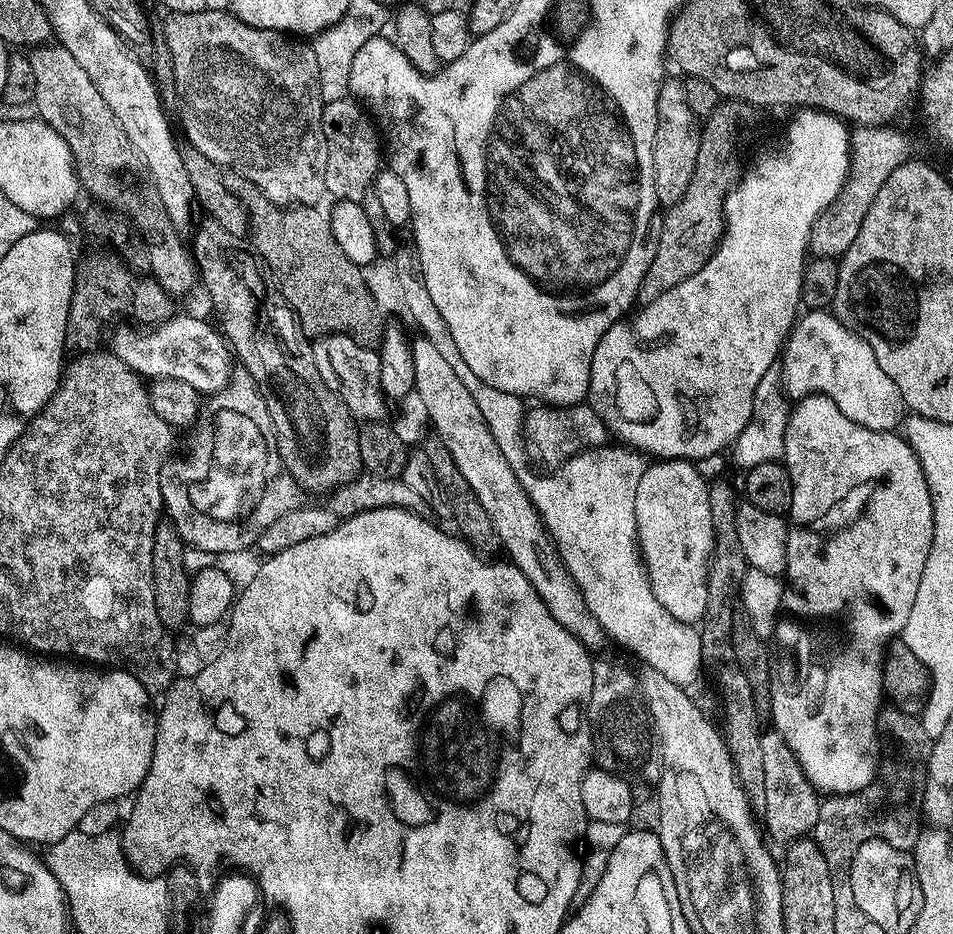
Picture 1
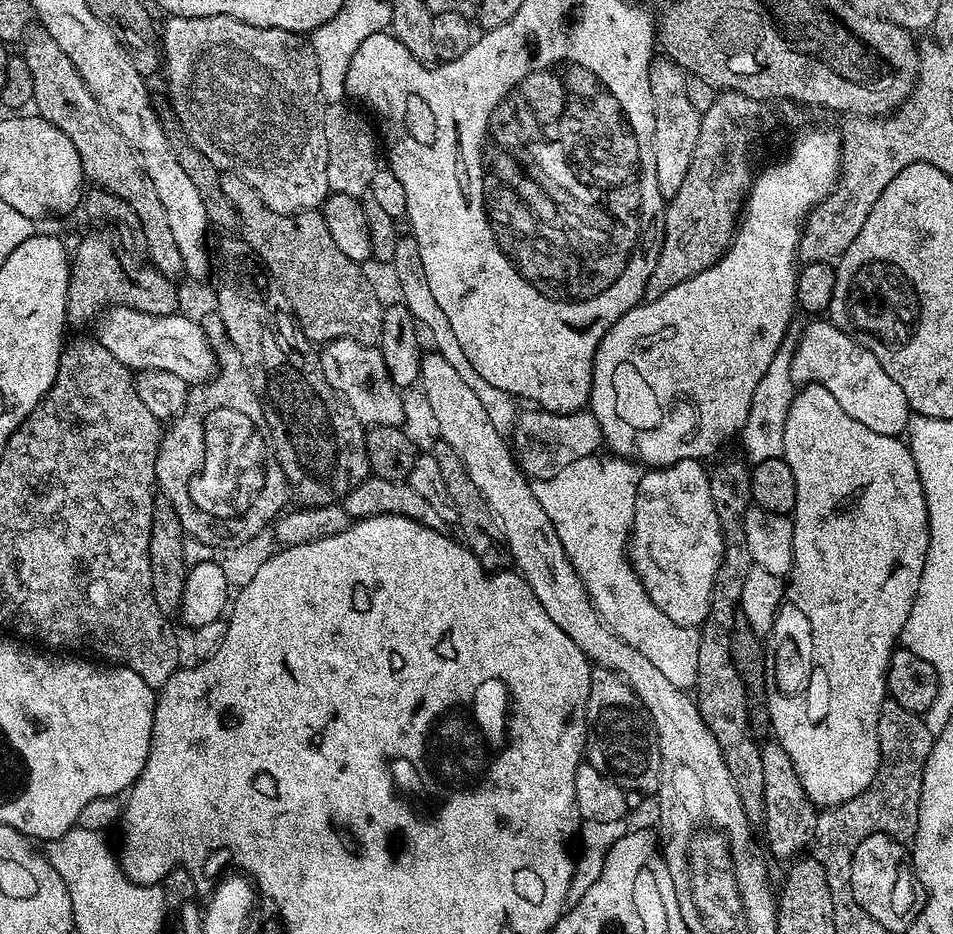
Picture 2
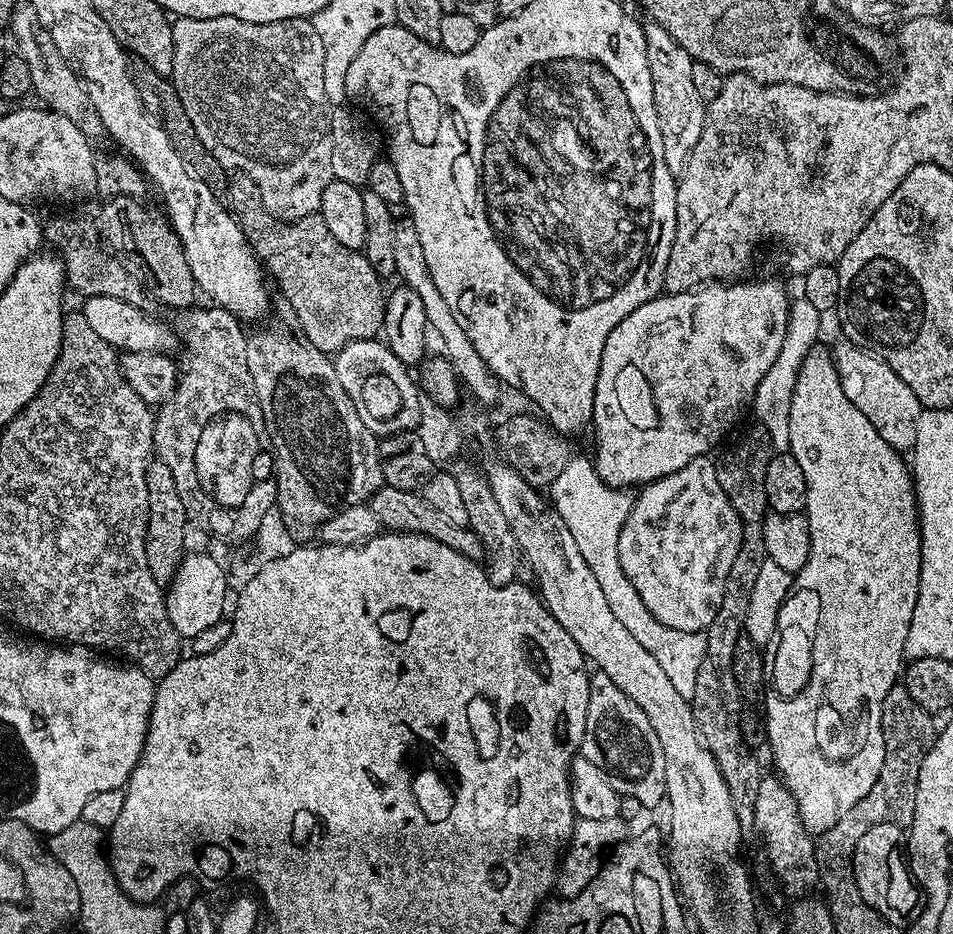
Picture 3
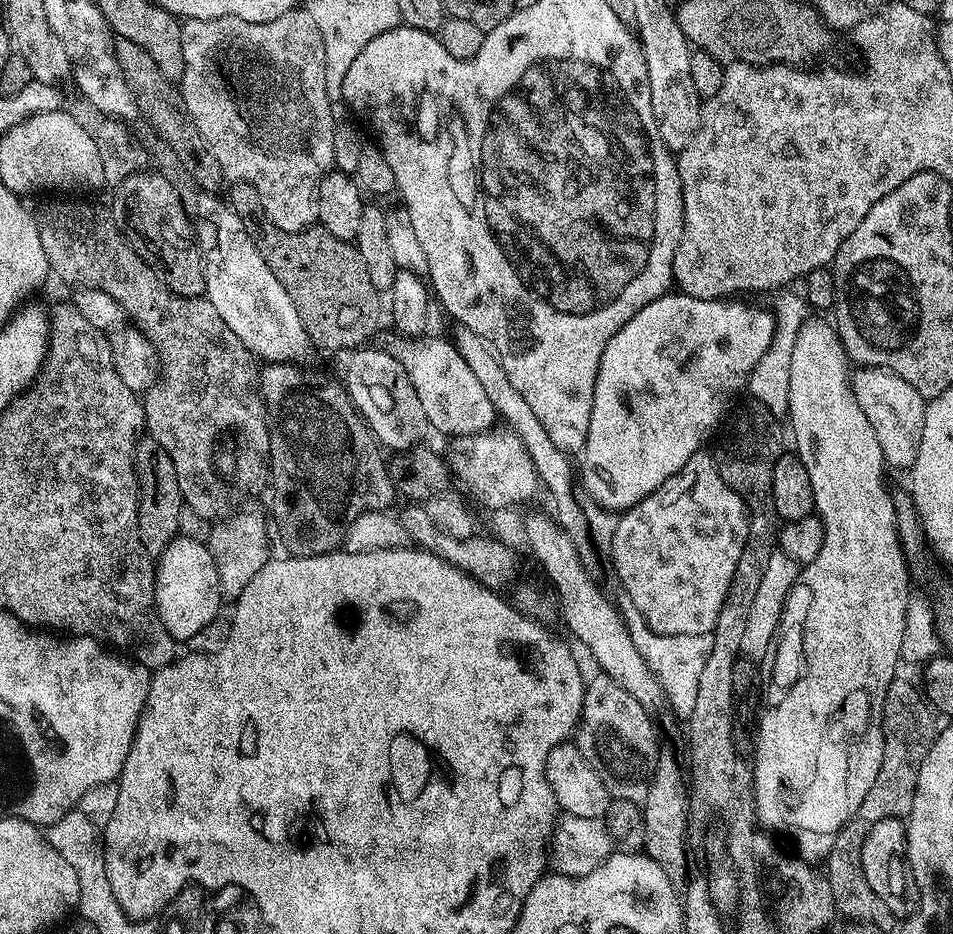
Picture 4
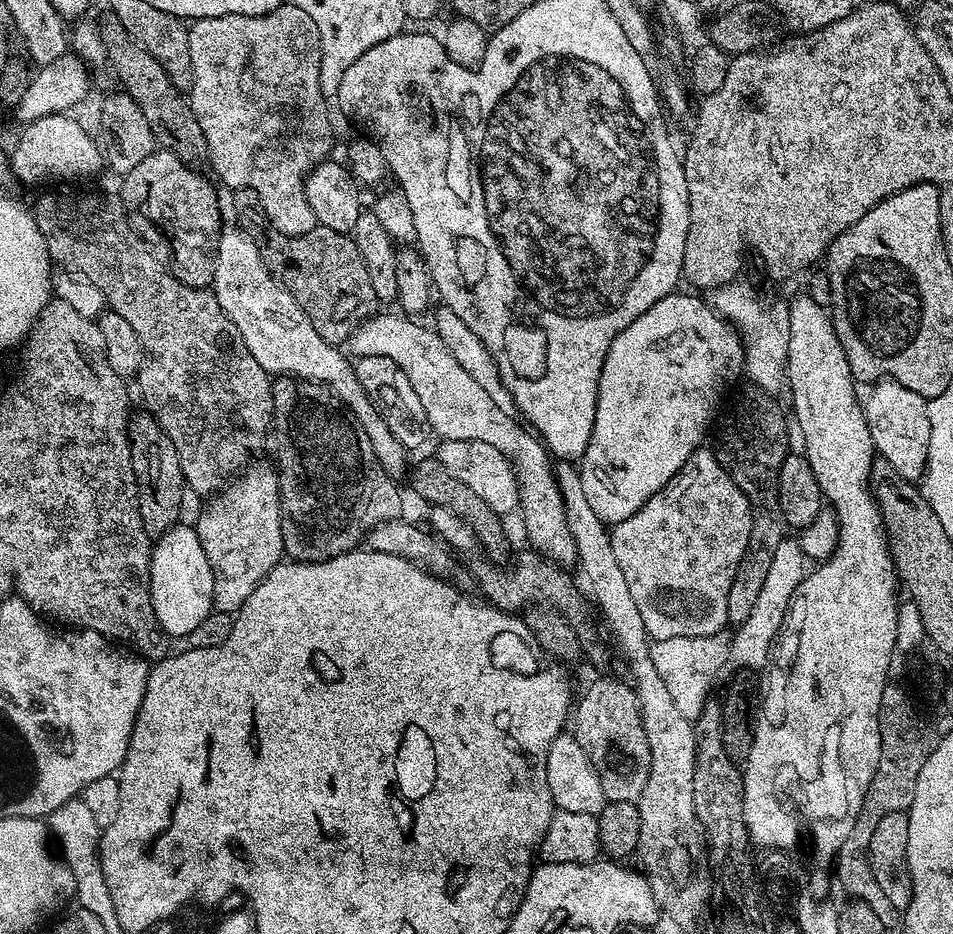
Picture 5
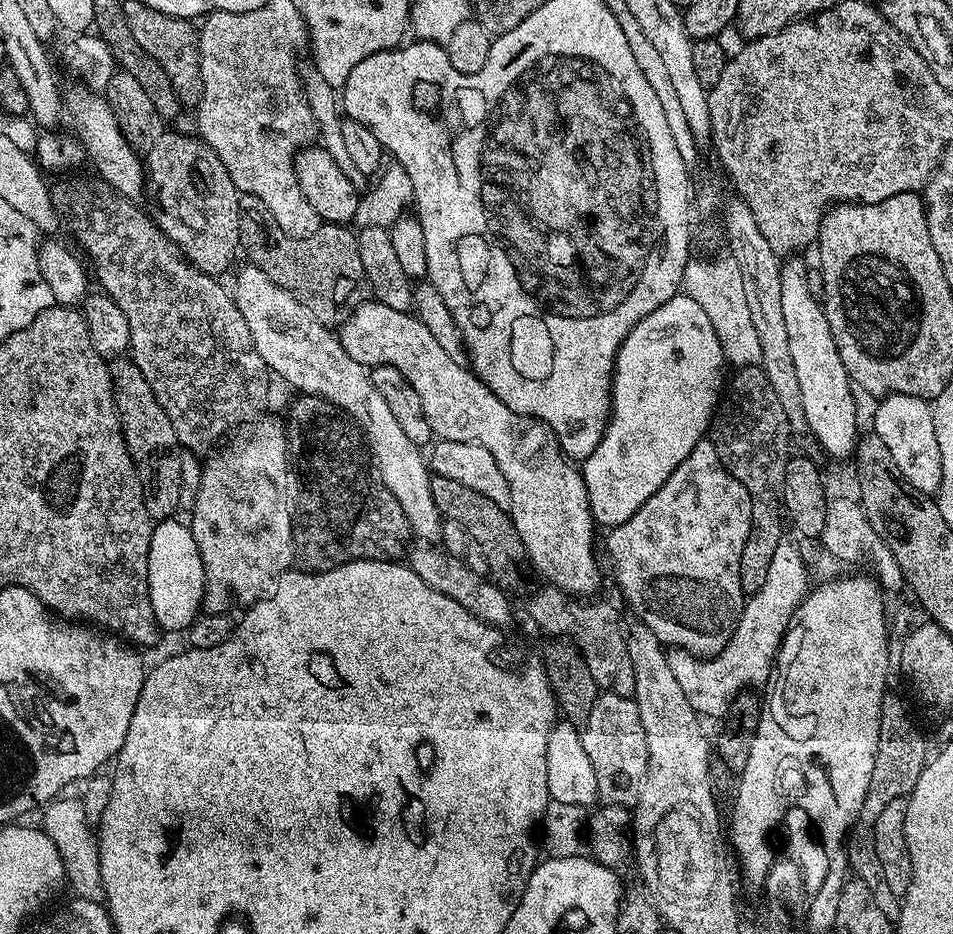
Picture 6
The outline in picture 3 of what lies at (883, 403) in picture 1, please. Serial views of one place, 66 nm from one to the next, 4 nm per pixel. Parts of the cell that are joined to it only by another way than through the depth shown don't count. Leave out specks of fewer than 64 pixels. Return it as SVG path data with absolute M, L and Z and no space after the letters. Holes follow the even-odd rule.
M840 342L836 349L831 349L830 355L836 362L836 372L840 375L846 398L850 398L850 402L858 406L862 414L866 414L870 426L874 426L874 430L878 430L878 434L882 434L890 446L898 450L915 449L916 423L922 409L914 390L910 390L910 386L906 386L906 382L902 382L902 378L898 378L898 374L894 374L886 362L882 362L882 358L857 344Z

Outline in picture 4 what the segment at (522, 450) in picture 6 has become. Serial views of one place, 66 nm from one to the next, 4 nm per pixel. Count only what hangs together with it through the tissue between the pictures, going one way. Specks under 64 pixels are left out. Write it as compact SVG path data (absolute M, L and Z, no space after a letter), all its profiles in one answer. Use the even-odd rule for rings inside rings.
M425 334L419 338L396 338L390 345L392 357L401 364L418 390L418 402L426 410L426 418L433 429L448 432L452 436L465 436L475 432L487 432L497 423L496 408L486 398L474 370L456 349L451 339L439 340L436 336Z

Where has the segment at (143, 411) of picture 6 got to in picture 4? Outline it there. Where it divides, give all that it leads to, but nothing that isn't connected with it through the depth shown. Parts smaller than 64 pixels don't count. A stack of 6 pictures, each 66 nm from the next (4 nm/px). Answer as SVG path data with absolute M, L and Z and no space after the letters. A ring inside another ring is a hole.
M140 438L136 441L136 484L140 488L140 505L138 506L138 530L142 546L146 546L149 556L158 558L170 546L170 542L180 535L178 514L185 506L182 490L178 486L178 474L170 454L157 440Z

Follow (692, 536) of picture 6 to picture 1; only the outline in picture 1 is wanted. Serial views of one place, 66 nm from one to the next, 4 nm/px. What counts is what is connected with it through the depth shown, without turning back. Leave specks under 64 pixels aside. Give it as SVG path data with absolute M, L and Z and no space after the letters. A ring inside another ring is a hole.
M657 459L649 463L648 468L638 478L638 494L634 494L634 518L636 519L636 538L640 541L640 555L644 561L644 569L648 572L648 581L654 590L654 598L662 602L662 606L668 613L674 614L678 622L686 622L695 625L704 617L706 610L706 582L708 581L708 563L712 561L712 548L716 545L716 531L710 514L710 498L708 497L709 481L699 472L697 465L690 460L662 460Z

